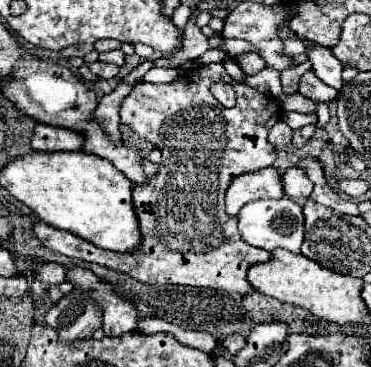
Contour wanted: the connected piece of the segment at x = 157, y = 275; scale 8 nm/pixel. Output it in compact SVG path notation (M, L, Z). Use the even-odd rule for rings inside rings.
M208 64L186 70L170 84L138 82L130 96L124 98L120 122L162 152L160 172L150 176L148 184L138 184L132 190L132 204L142 234L140 246L132 254L100 250L68 230L36 222L32 232L42 246L68 258L102 264L144 284L252 292L246 272L252 264L270 260L270 252L254 248L240 238L236 218L224 212L224 192L232 178L270 166L276 160L276 148L266 136L258 136L258 112L254 112L254 102L244 102L242 84L232 84L236 106L220 108L210 94L210 86L220 80L232 82L222 64Z

